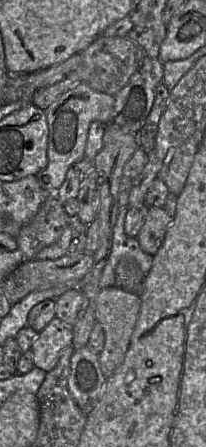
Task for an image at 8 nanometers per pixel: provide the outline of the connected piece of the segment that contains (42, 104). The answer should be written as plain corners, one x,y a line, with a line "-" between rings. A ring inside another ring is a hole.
100,36
79,54
81,55
81,63
78,68
73,71
67,79
52,86
37,90
33,95
31,104
45,111
59,96
80,83
86,83
94,90
115,96
128,84
131,77
142,66
143,60
147,56
144,49
136,41
127,36

